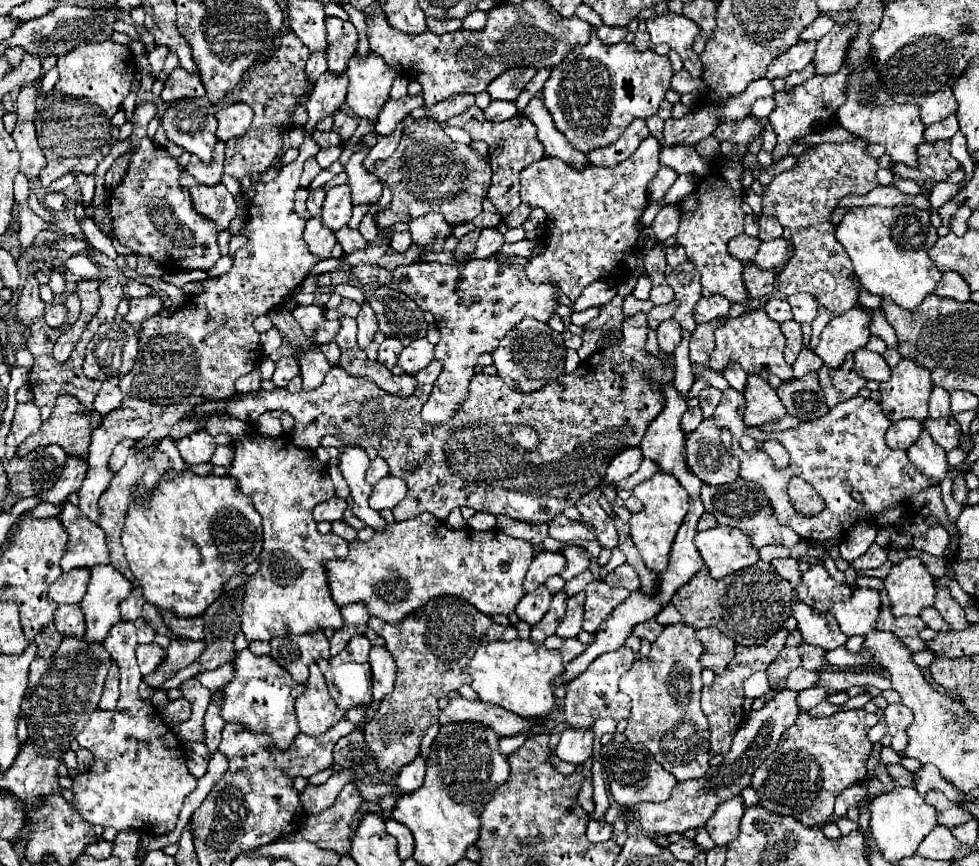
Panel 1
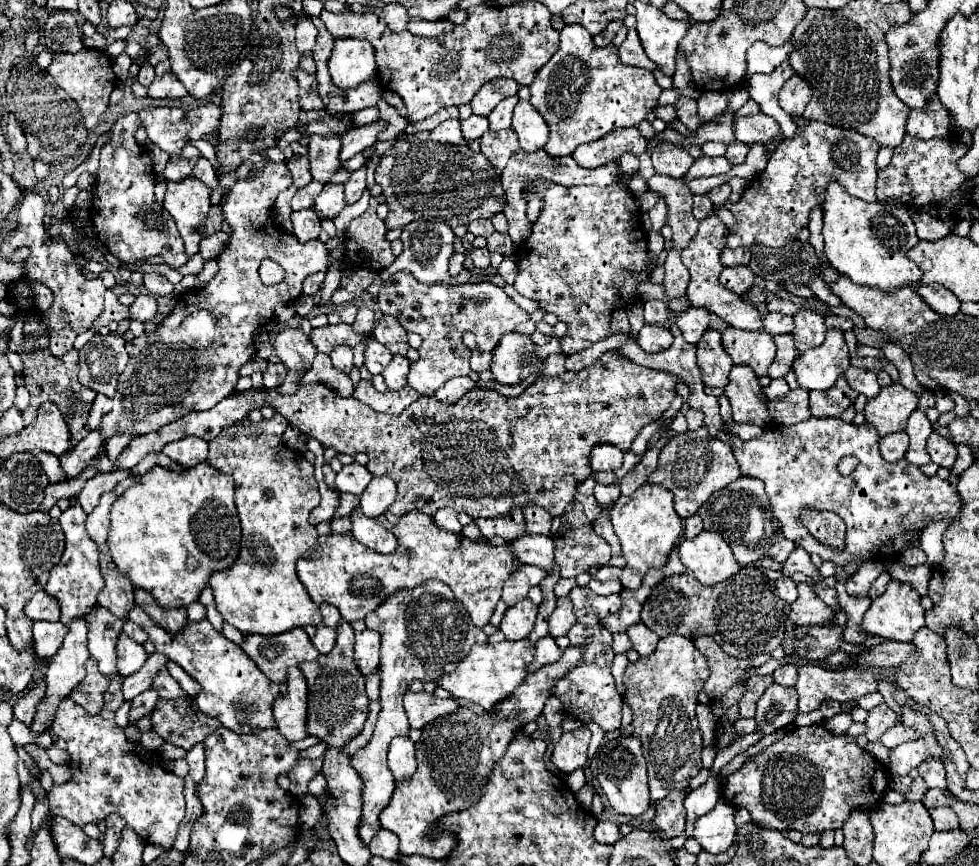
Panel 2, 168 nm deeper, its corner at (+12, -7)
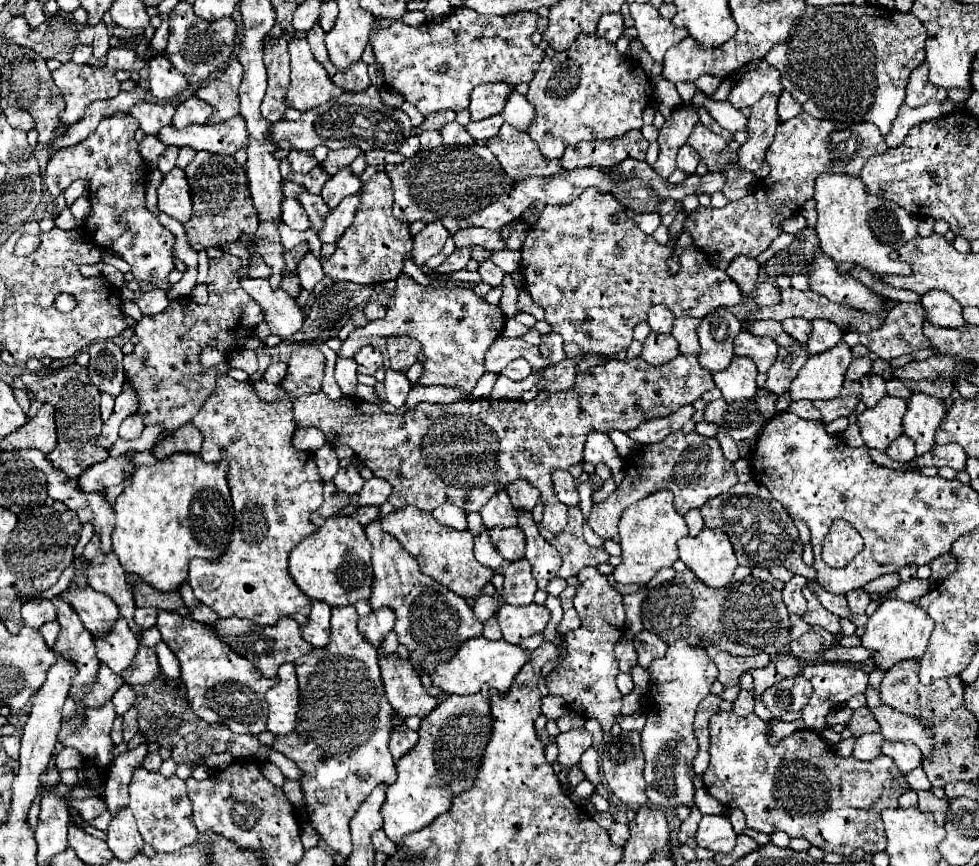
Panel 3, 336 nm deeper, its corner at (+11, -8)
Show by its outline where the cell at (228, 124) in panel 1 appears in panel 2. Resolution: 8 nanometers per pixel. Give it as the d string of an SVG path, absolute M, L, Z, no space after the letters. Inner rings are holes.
M206 104L200 108L194 108L190 112L186 112L190 122L192 122L192 130L188 132L188 136L192 140L200 140L206 138L210 134L218 134L220 128L220 120L222 120L222 108L216 104Z

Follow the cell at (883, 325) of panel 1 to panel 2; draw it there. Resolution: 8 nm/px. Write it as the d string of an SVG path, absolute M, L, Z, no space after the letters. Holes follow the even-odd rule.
M818 278L818 282L814 282L814 284L810 286L810 290L812 290L822 302L826 302L826 304L830 304L830 306L840 306L840 304L842 304L842 300L830 290L830 286L828 286L822 278Z

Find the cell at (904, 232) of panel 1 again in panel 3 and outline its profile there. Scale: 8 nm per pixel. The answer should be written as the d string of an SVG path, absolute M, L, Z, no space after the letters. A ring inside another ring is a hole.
M821 173L815 187L817 201L817 237L821 249L835 263L855 263L875 273L889 275L909 275L909 265L903 261L893 261L889 255L895 249L891 243L905 243L917 235L917 219L911 217L903 207L889 199L871 195L861 177Z

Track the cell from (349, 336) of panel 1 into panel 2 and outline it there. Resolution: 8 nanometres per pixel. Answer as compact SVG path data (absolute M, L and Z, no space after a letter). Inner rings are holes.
M338 344L338 346L332 350L330 358L332 358L332 364L334 364L338 370L342 370L342 372L350 372L352 366L354 366L354 362L352 362L352 348L350 348L350 346Z

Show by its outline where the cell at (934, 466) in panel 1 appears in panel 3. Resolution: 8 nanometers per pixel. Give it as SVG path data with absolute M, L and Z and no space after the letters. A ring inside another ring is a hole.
M913 393L903 415L903 433L915 439L917 455L927 453L935 445L935 431L945 415L945 403L927 393Z

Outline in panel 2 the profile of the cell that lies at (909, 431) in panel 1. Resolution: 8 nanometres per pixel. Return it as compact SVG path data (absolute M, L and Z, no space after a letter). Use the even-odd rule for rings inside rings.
M896 432L880 438L880 454L886 462L896 462L904 458L904 452L908 448L908 434L906 432Z

